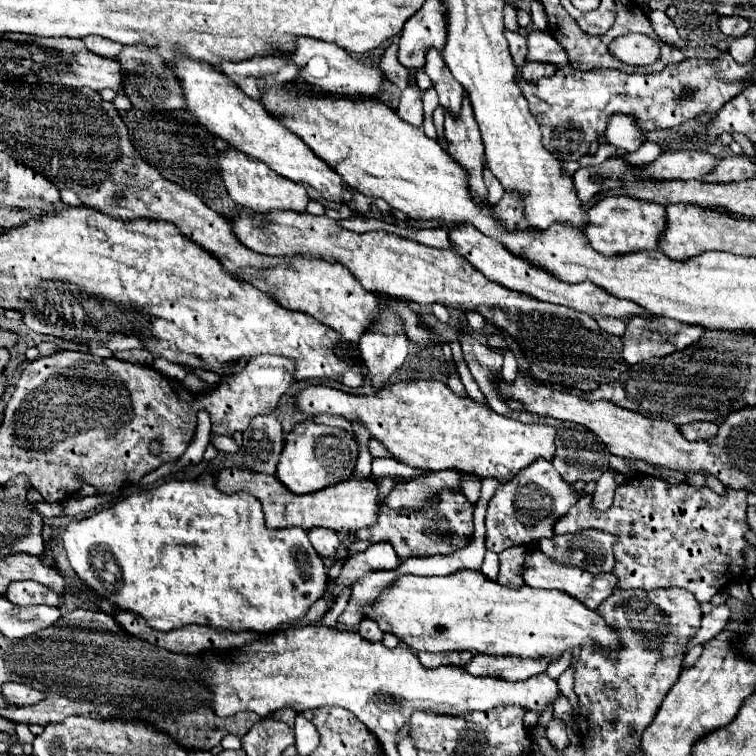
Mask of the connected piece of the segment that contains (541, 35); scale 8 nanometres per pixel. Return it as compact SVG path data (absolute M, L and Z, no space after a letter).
M529 31L527 35L527 61L541 61L553 65L569 65L565 49L547 31Z

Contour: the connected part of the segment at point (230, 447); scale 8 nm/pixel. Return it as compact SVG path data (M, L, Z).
M211 435L211 443L217 447L217 449L221 449L221 451L229 451L229 453L235 453L237 449L239 449L239 445L231 439L231 437L227 437L227 435Z

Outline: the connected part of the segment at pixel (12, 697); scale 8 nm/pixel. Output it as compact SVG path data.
M7 683L3 685L3 695L5 699L11 703L11 705L17 705L17 707L27 707L27 705L35 705L39 703L45 695L39 693L37 689L31 689L31 687L23 687L19 683Z

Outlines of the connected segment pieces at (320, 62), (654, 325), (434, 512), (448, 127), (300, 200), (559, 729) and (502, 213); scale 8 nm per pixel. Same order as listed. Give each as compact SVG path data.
M297 37L295 49L289 53L281 53L281 57L289 59L299 67L299 79L303 79L309 85L327 89L335 95L377 95L381 93L381 71L371 69L349 57L343 49L339 49L335 43L323 43L319 39L311 37Z
M651 315L651 317L633 317L627 321L627 331L623 335L623 357L629 365L633 363L641 363L647 361L651 357L663 357L669 355L677 349L687 349L687 345L693 345L695 341L699 341L703 337L703 327L701 325L689 325L677 319L669 319L669 317L659 317L659 315Z
M443 493L443 505L439 509L427 509L427 513L411 513L411 511L389 511L383 509L379 513L377 525L371 529L359 531L361 541L391 541L395 551L403 559L407 557L425 557L425 555L449 555L467 545L473 533L473 505L465 495Z
M465 95L459 115L445 113L445 139L447 151L455 161L459 161L469 173L469 187L475 201L487 199L487 189L483 185L483 139L479 133L479 125L475 125L475 115L471 113L471 101Z
M229 149L219 155L219 169L225 181L225 187L231 195L231 199L247 209L251 209L257 215L269 215L273 209L289 209L295 213L303 213L309 203L309 195L301 183L295 183L287 177L277 175L273 169L269 169L263 161L253 159L249 155L243 155L241 151Z
M553 719L547 725L547 739L551 741L551 745L555 745L557 751L565 751L569 747L569 737L567 737L567 731L565 731L565 723Z
M507 191L503 199L493 207L497 217L509 227L523 227L525 225L525 213L523 213L523 195L517 191Z

